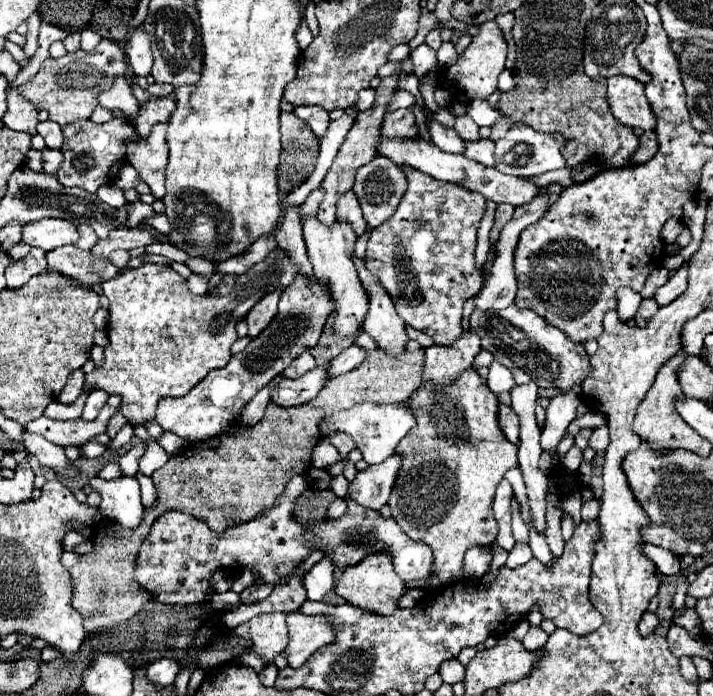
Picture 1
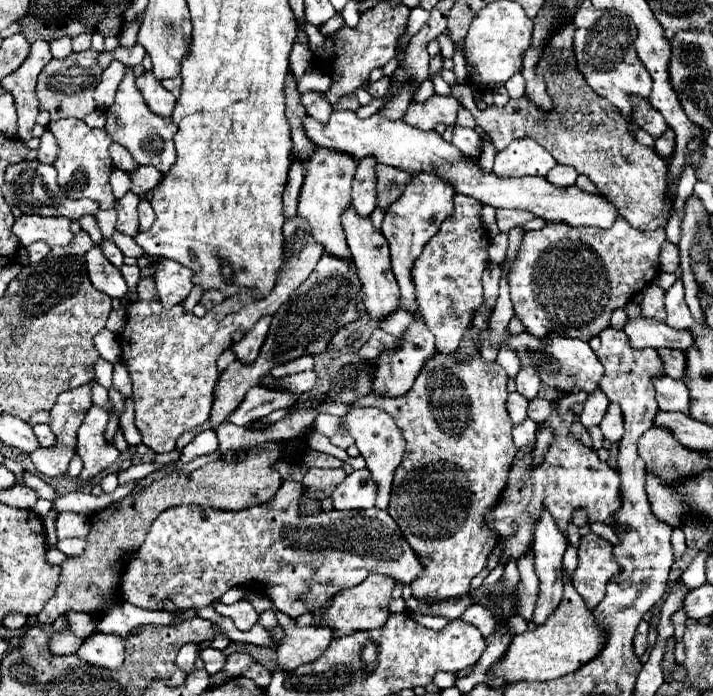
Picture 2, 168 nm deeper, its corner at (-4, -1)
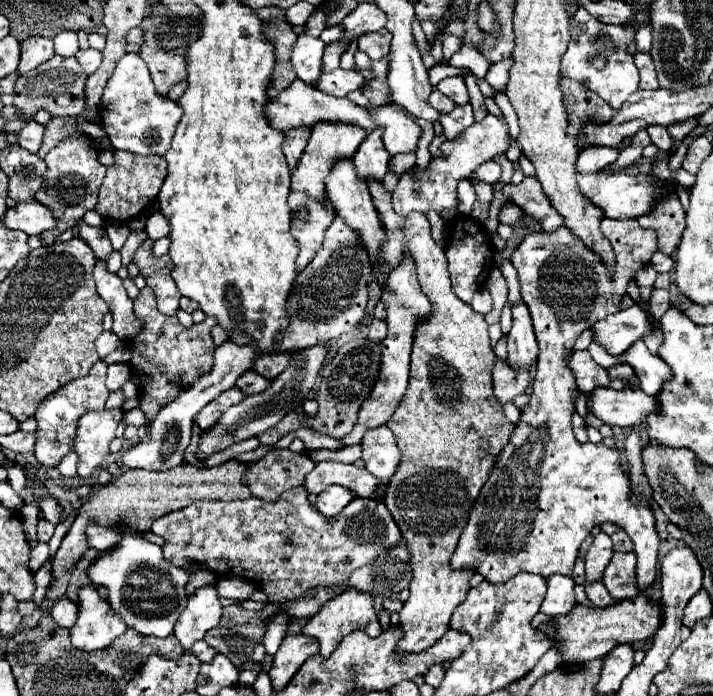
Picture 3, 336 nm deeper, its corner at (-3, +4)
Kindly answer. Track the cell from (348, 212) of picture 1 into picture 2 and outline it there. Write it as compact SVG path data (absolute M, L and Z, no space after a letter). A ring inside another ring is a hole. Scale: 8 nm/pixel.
M363 158L353 178L353 208L361 218L375 210L375 158Z

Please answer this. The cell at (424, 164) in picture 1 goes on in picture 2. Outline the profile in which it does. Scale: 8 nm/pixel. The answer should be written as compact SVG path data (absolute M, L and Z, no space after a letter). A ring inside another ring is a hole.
M343 110L333 112L327 124L321 124L311 116L307 116L303 126L309 140L315 142L317 146L349 154L355 158L355 162L363 160L365 156L373 156L377 162L409 172L411 176L419 172L435 172L437 178L449 182L457 194L471 196L493 208L519 208L529 210L535 216L545 218L547 222L567 222L569 226L595 226L595 228L609 228L617 216L617 208L601 194L589 194L579 190L577 186L559 190L551 182L547 182L547 178L533 178L533 176L499 178L493 172L485 172L477 160L459 154L459 150L455 150L451 142L445 142L435 130L425 132L401 120L385 120L379 114L359 120L355 112Z

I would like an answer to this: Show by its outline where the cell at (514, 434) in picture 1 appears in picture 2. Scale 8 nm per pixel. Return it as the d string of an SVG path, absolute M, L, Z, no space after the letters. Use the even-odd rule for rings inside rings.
M519 392L509 394L509 398L507 398L507 412L509 412L509 416L511 416L515 426L519 426L527 418L527 404L529 404L527 398L523 398Z

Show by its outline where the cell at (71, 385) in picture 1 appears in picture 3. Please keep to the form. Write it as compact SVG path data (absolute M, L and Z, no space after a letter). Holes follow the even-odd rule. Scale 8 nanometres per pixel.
M98 361L90 373L86 377L80 377L80 379L74 379L66 385L62 385L60 389L56 389L56 393L50 393L50 397L46 397L38 409L36 409L36 423L38 423L38 441L36 441L36 447L34 447L34 453L36 453L36 459L46 465L46 467L56 467L60 463L60 459L72 451L72 443L74 443L74 433L76 433L76 423L78 419L88 413L88 411L98 411L98 409L104 409L106 405L106 399L110 395L110 391L106 389L106 363L104 361Z

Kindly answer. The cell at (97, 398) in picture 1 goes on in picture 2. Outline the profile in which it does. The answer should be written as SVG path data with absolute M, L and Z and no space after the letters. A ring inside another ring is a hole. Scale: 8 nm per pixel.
M93 404L91 410L87 410L85 414L81 428L77 430L77 454L85 464L81 472L83 480L89 480L99 472L103 472L119 456L119 450L107 444L103 436L107 422L109 422L109 410Z

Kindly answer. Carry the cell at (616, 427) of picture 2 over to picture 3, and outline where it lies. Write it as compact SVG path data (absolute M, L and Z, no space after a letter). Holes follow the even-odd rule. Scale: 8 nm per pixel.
M596 387L592 395L586 397L586 407L606 425L632 427L658 411L658 401L642 393L642 389L616 391L612 387Z

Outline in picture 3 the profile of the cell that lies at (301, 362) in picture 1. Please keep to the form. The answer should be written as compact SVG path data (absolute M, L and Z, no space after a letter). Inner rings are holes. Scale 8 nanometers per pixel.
M266 353L262 357L258 357L258 361L254 361L254 369L258 375L262 377L278 377L286 367L290 365L290 353Z

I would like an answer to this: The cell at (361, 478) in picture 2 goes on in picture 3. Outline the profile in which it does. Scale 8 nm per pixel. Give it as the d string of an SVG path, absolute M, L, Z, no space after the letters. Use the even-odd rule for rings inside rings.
M330 485L326 491L322 491L316 499L316 509L324 515L324 517L334 517L338 515L350 501L354 499L354 495L348 489L342 489L340 485Z

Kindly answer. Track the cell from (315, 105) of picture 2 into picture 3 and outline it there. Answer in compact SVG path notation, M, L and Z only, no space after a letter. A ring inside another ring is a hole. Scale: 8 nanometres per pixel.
M306 33L298 35L292 51L292 65L296 69L298 79L312 85L322 75L320 71L322 53L324 53L324 43L320 37L312 37Z

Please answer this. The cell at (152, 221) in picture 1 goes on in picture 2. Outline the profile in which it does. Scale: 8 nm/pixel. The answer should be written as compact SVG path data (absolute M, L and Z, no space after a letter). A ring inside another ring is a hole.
M141 200L139 204L139 222L141 222L141 230L149 230L155 222L155 212L149 200Z

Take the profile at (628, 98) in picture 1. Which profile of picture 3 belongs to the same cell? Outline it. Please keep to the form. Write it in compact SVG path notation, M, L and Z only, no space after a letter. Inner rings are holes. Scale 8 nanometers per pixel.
M652 125L646 129L650 135L651 142L660 149L660 151L672 151L674 149L674 139L670 137L667 127L660 127L660 125Z

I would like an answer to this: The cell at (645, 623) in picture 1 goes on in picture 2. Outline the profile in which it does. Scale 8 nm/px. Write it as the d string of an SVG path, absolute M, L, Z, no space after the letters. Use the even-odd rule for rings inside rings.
M643 620L643 622L637 626L637 634L635 634L635 640L633 640L635 654L639 654L639 656L647 650L647 632L649 632L649 624Z

